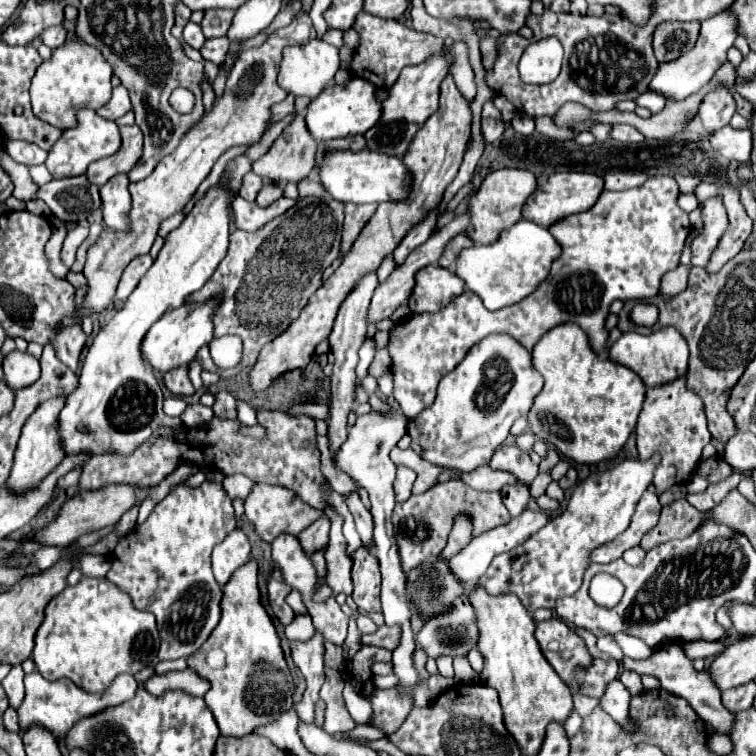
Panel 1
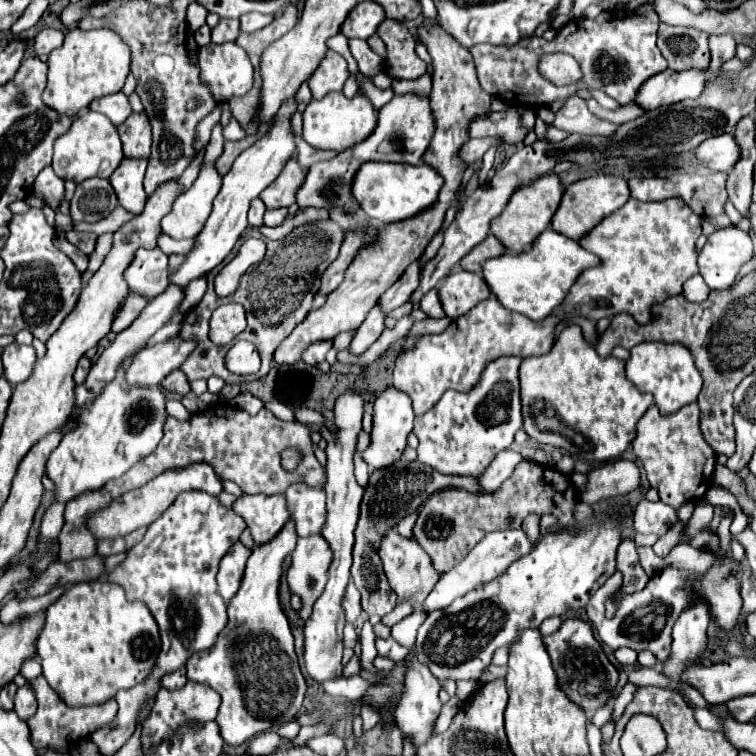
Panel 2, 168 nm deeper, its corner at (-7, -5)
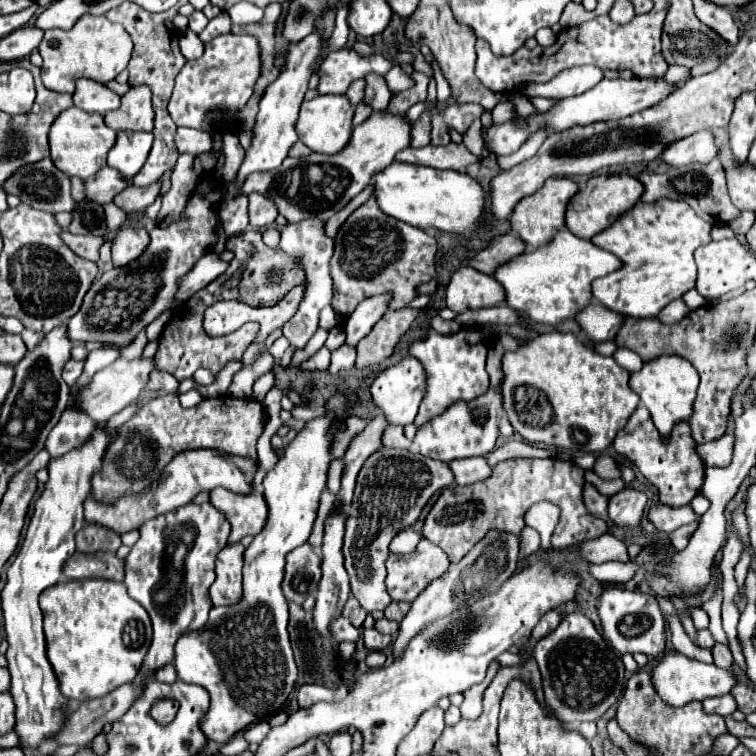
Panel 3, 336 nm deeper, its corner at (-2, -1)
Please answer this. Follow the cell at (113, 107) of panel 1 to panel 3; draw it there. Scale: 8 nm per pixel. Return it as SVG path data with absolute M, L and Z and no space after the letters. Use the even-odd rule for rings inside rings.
M79 79L75 83L75 93L73 93L73 105L87 111L87 113L101 113L105 115L111 109L119 107L119 95L107 89L105 85L91 81L91 79Z

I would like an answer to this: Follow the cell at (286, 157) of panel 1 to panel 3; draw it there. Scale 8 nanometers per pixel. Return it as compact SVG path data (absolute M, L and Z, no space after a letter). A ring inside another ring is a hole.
M253 193L249 197L249 225L253 229L267 229L275 223L277 207L273 201L267 201L265 197Z

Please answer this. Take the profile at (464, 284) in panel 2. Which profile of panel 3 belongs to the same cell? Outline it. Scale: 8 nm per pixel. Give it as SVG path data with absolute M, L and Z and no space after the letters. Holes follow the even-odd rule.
M461 267L453 273L451 283L447 285L447 307L455 313L467 309L485 309L495 307L505 301L505 289L495 277L483 275L477 269Z

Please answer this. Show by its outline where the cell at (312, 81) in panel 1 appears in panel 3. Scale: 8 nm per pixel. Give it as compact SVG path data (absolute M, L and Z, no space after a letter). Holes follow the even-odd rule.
M339 49L327 55L319 67L319 93L345 95L349 85L357 79L363 79L367 73L385 75L391 69L391 63L383 55L359 55L353 49Z

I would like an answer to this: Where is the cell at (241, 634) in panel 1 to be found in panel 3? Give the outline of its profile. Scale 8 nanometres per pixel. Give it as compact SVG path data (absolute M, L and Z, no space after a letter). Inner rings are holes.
M335 393L325 403L325 415L307 421L287 445L285 455L263 479L263 495L269 511L265 527L245 549L243 599L231 607L213 607L203 629L185 633L175 643L173 665L177 669L177 679L209 691L211 705L207 717L201 721L201 729L211 741L227 743L247 729L247 725L269 719L293 691L297 665L287 633L287 601L281 593L285 557L295 547L303 545L313 531L319 499L327 487L331 445L337 433L333 427L345 423L349 409L357 403L357 393Z

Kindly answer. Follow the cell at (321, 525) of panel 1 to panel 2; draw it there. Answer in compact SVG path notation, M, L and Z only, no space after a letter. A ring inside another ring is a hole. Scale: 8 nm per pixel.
M320 533L298 539L292 553L292 567L288 569L288 585L294 595L302 599L300 617L306 621L312 615L312 605L326 585L326 573L332 563L332 551Z

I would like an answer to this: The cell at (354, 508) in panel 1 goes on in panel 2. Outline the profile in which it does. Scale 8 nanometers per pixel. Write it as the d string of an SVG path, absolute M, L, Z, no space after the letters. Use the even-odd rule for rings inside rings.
M390 529L384 535L384 541L380 543L380 559L384 565L384 573L390 581L390 587L402 599L414 599L414 601L422 603L426 599L426 595L432 591L434 583L438 581L438 573L434 571L430 557L420 549L420 545L414 539L400 537L396 529Z

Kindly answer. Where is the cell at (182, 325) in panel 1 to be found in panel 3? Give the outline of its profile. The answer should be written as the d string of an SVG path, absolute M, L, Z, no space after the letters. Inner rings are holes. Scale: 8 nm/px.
M117 359L107 369L95 373L87 389L79 389L79 393L75 393L73 405L79 405L79 409L83 409L83 413L87 413L95 423L105 423L111 415L123 411L127 405L137 401L141 389L147 385L151 371L153 371L153 359L135 359L135 361Z

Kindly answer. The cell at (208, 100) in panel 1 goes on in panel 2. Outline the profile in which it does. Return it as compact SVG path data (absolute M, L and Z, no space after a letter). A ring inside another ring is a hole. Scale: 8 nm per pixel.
M218 123L218 125L212 129L212 137L210 137L210 143L208 143L208 147L206 147L206 155L204 155L204 163L202 163L202 169L200 169L200 173L198 173L198 179L194 181L194 185L192 185L186 193L182 193L182 195L174 201L170 213L166 213L166 215L162 217L162 221L160 221L162 231L164 231L166 235L170 235L172 239L192 239L192 237L196 237L196 233L200 233L200 229L202 229L206 217L210 215L210 211L212 211L212 201L214 201L214 197L216 197L216 193L220 191L220 185L222 185L222 177L220 177L220 173L218 173L216 167L214 167L216 159L218 159L220 153L222 153L222 143L224 143L222 125Z

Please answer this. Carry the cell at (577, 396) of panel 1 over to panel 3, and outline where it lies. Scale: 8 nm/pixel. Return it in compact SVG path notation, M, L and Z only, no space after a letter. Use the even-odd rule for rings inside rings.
M541 333L525 341L519 349L507 351L501 361L505 373L505 381L501 385L503 407L513 429L529 443L545 443L583 453L605 451L639 403L639 395L629 387L629 371L619 367L613 357L603 357L595 349L585 347L573 333Z

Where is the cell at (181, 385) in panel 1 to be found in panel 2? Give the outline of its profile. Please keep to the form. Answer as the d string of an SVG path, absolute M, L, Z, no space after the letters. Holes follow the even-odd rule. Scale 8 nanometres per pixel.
M180 369L172 371L172 373L162 381L162 387L164 387L166 391L174 391L174 393L178 393L178 395L190 393L190 383L188 383L188 379L184 377L184 373L182 373Z

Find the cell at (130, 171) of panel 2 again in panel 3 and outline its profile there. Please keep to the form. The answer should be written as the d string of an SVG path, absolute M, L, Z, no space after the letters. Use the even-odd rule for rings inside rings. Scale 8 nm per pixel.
M143 131L117 133L117 143L109 151L107 165L121 171L127 179L133 179L133 175L147 161L151 145L153 145L153 133Z

